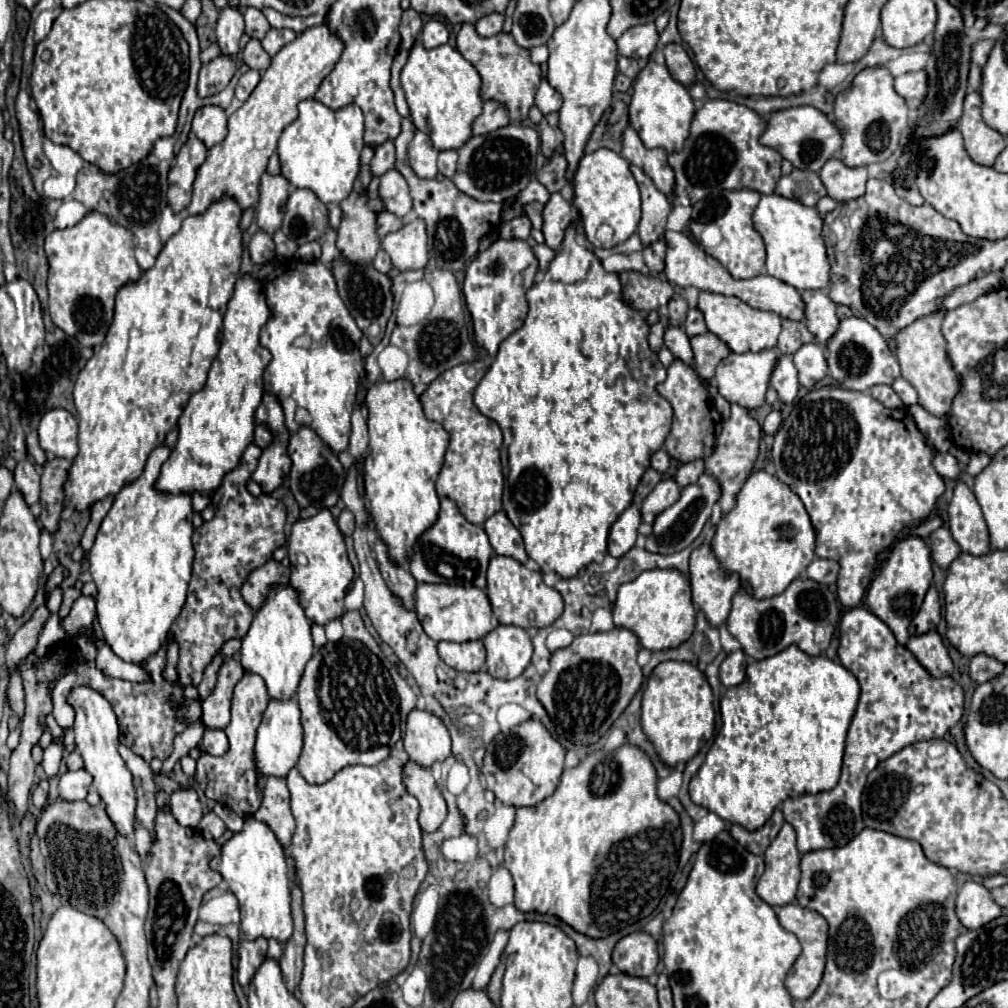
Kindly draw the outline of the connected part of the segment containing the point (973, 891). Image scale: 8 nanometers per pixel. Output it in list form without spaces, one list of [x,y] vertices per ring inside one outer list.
[[[966,881],[956,899],[958,919],[966,929],[980,929],[992,919],[1000,917],[1002,909],[992,899],[990,891],[976,881]]]

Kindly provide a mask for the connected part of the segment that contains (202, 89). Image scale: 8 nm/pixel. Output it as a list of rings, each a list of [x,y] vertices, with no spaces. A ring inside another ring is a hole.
[[[216,57],[208,65],[200,69],[198,79],[198,95],[200,97],[212,97],[220,93],[232,79],[236,71],[236,63],[228,57]]]

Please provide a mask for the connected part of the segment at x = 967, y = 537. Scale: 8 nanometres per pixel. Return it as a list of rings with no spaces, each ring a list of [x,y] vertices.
[[[962,481],[954,487],[954,495],[948,505],[948,525],[962,551],[968,551],[970,555],[984,555],[984,551],[990,551],[988,527],[980,505],[974,491]]]

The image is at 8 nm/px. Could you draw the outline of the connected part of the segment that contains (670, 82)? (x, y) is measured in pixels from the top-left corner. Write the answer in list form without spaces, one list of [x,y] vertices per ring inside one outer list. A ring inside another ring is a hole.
[[[654,61],[646,63],[646,67],[638,75],[638,81],[634,85],[632,103],[630,103],[630,125],[636,129],[642,143],[648,149],[662,147],[668,153],[682,151],[684,141],[690,131],[694,111],[696,109],[694,109],[688,89],[676,79],[672,79],[666,65],[658,65]]]

